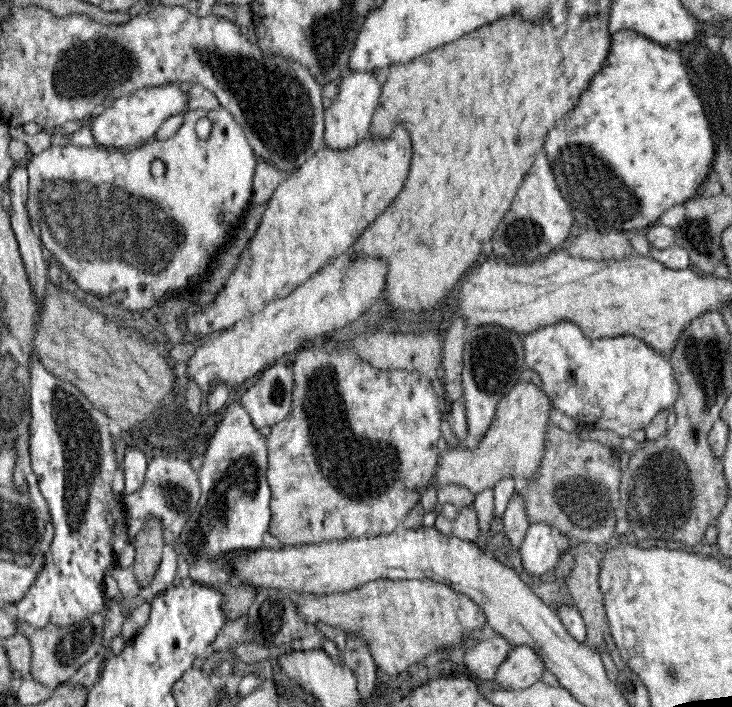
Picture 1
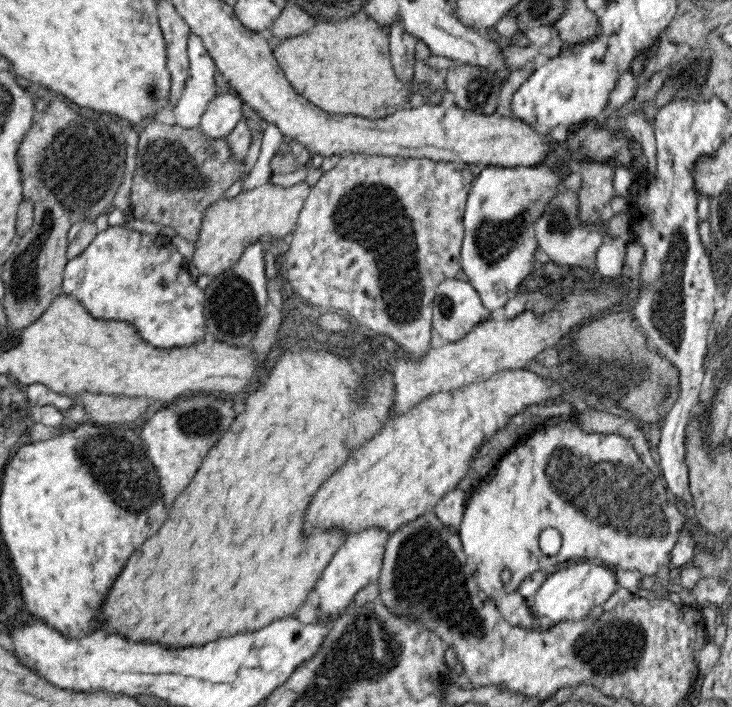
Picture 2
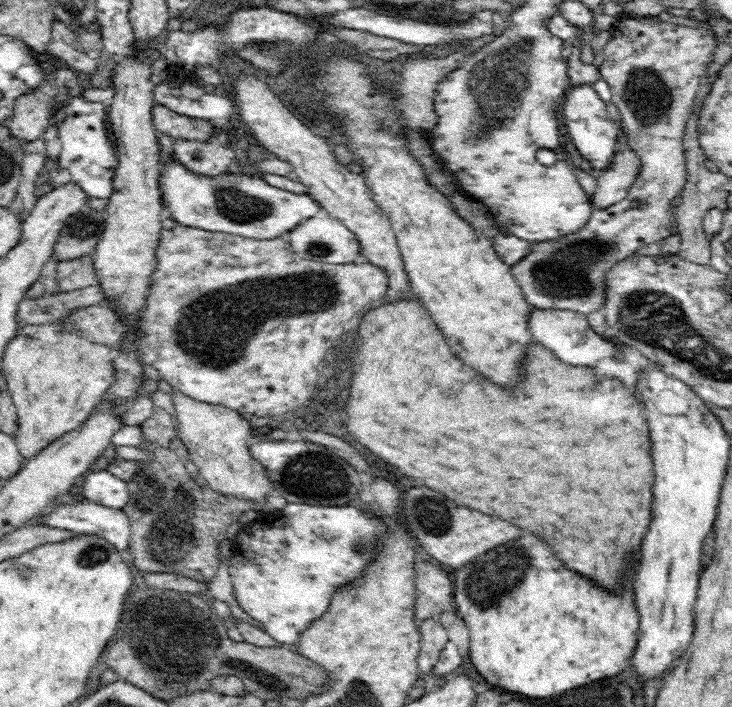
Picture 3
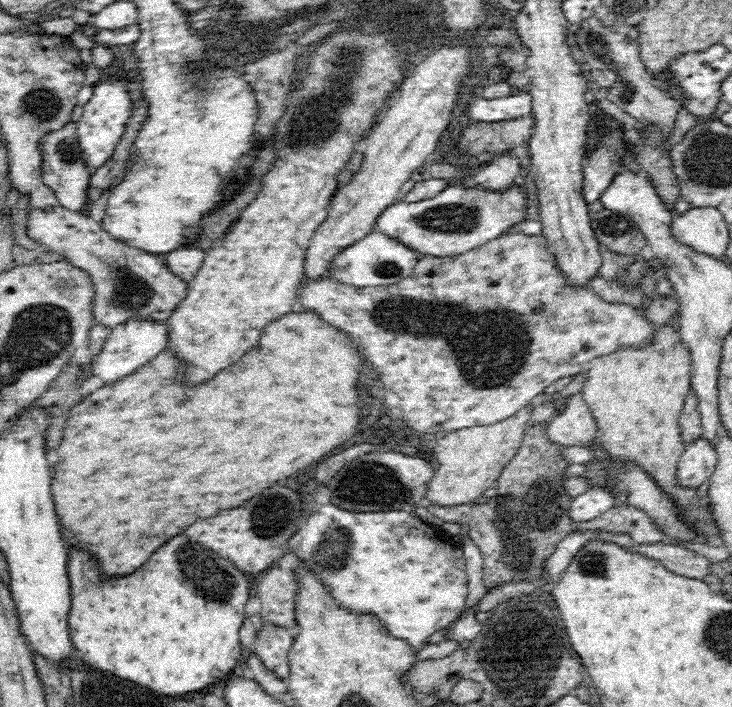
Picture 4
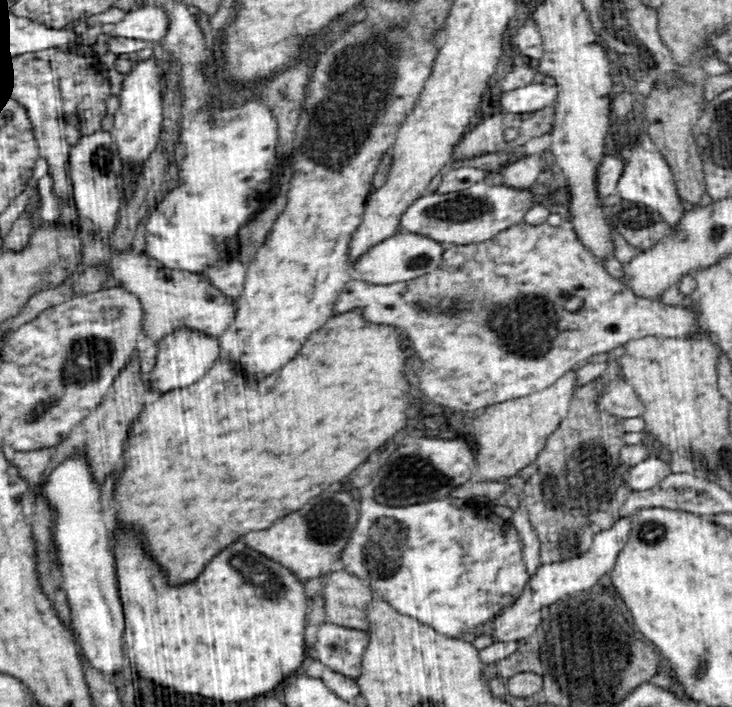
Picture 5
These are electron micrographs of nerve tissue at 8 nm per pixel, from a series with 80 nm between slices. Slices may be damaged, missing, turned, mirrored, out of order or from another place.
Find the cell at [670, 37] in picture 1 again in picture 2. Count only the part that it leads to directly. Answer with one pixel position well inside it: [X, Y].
[224, 680]

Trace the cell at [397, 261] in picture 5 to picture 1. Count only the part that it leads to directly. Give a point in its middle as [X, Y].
[267, 402]

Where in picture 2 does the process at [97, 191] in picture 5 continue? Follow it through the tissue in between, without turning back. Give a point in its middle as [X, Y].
[516, 609]

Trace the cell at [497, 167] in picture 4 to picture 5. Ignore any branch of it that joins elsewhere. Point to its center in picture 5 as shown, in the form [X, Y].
[521, 174]

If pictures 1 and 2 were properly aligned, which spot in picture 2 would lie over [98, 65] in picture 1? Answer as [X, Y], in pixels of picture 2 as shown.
[598, 649]

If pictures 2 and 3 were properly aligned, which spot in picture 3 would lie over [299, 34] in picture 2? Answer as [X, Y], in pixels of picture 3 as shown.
[21, 417]

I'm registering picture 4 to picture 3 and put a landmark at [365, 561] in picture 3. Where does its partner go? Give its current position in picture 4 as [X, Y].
[337, 567]

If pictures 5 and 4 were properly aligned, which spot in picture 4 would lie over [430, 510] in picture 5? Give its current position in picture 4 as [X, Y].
[379, 517]

